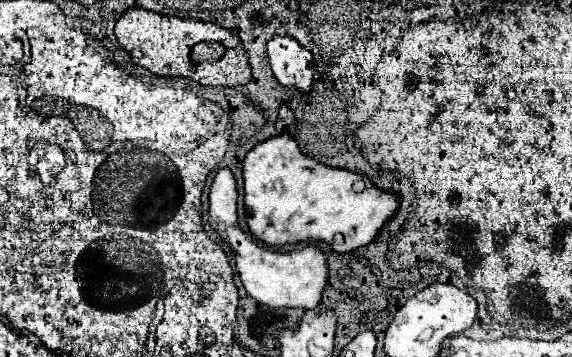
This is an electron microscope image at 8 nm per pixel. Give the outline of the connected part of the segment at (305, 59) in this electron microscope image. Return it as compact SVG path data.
M272 38L268 44L268 58L274 76L282 86L310 92L312 84L320 80L314 56L294 38Z

